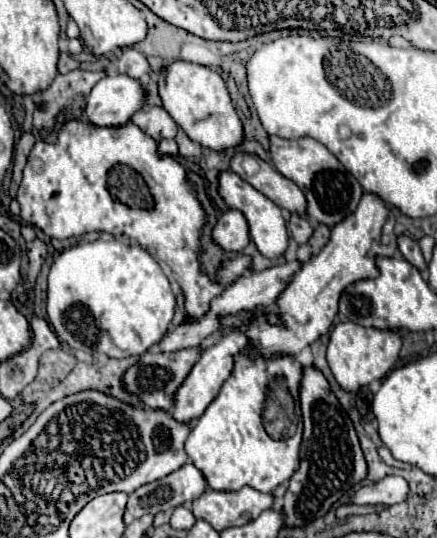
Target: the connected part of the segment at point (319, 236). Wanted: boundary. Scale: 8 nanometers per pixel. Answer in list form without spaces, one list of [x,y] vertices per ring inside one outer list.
[[[318,224],[318,226],[314,228],[314,234],[312,234],[312,238],[310,238],[312,254],[318,254],[318,250],[322,250],[322,246],[328,242],[328,238],[330,238],[330,228],[328,228],[328,226],[322,226],[322,224]]]

